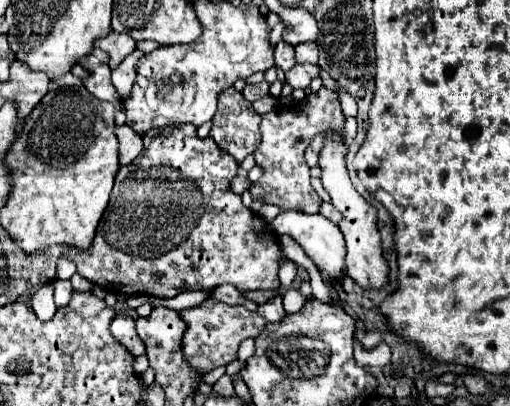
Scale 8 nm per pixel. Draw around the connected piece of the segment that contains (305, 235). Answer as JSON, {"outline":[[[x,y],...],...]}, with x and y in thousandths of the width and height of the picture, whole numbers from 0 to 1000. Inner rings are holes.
{"outline":[[[551,522],[535,542],[531,562],[543,576],[567,576],[598,616],[598,626],[614,640],[614,650],[633,675],[633,690],[637,690],[637,700],[645,704],[645,714],[653,724],[649,749],[653,754],[673,754],[673,739],[669,739],[661,709],[665,709],[665,690],[673,680],[680,680],[680,660],[676,660],[676,591],[673,591],[673,576],[669,576],[665,557],[657,557],[649,542],[641,542],[629,527],[586,527],[586,522],[563,522],[563,527],[555,527]]]}

